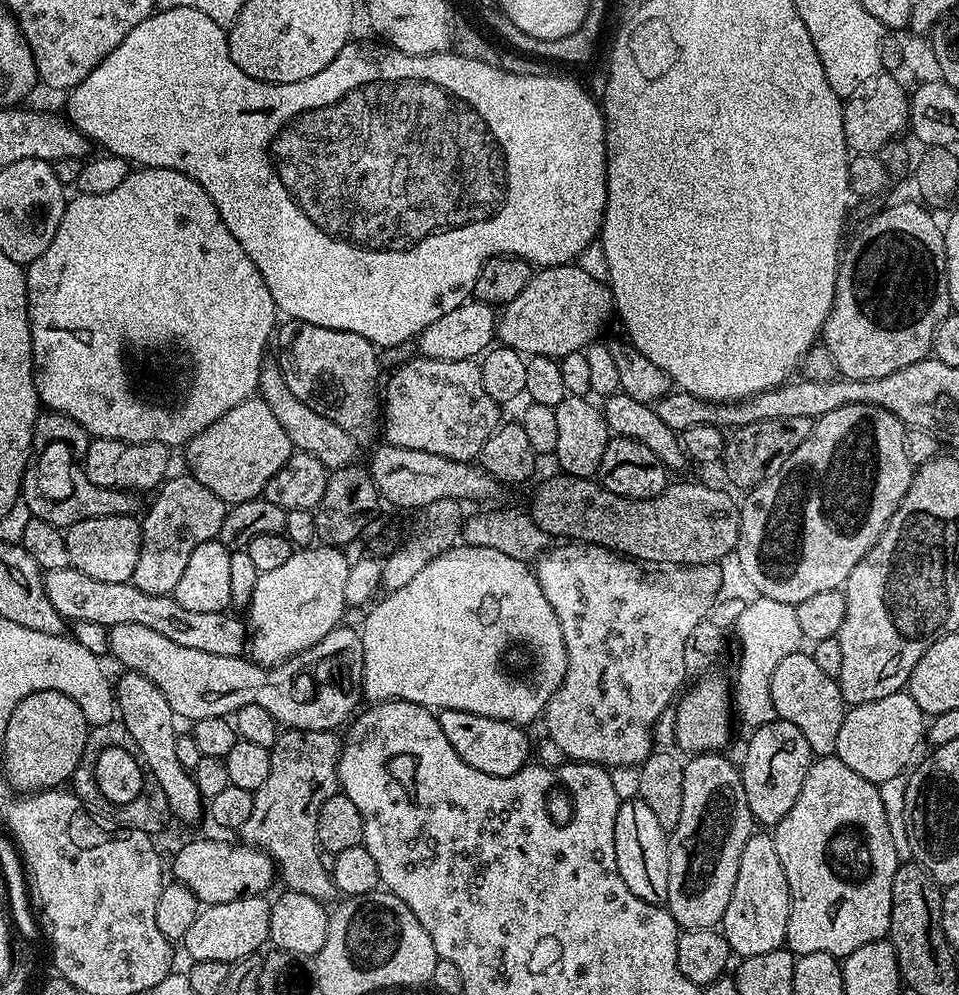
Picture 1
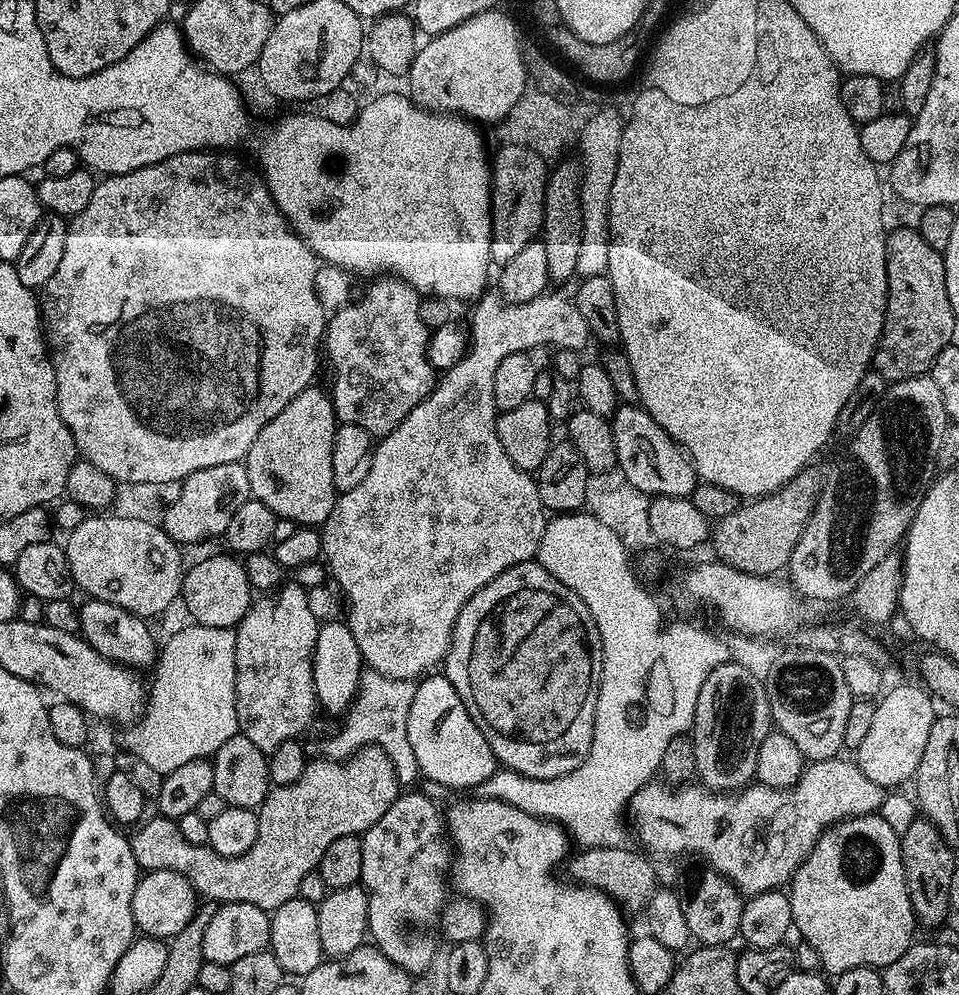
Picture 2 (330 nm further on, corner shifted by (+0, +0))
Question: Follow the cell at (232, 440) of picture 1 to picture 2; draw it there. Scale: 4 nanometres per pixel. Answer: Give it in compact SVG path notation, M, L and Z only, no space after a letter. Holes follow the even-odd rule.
M317 386L302 390L254 438L246 457L250 490L281 520L293 520L297 526L320 526L334 510L338 489L334 482L332 451L338 427L336 411L327 391Z

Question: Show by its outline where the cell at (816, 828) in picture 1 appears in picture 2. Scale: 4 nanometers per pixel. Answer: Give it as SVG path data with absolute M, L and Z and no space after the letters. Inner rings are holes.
M879 814L839 820L824 831L816 840L814 850L792 875L788 901L792 907L795 931L800 931L799 939L818 952L821 969L825 973L832 972L833 977L855 968L887 968L890 962L906 954L914 942L915 936L912 935L918 929L918 921L908 897L899 835Z

